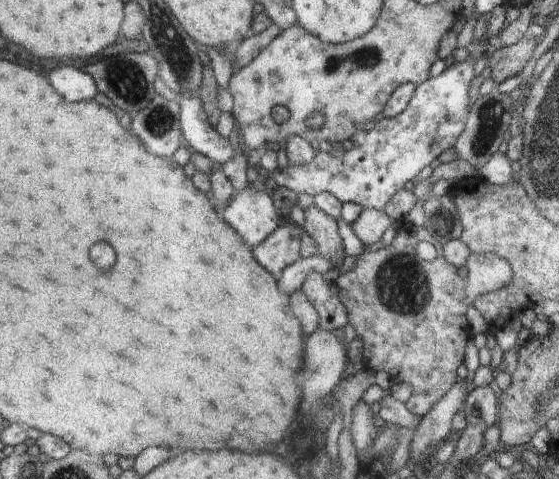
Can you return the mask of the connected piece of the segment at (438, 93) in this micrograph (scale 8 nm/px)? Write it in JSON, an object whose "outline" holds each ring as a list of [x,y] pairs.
{"outline":[[[467,57],[464,61],[455,62],[445,68],[439,76],[419,84],[417,93],[401,114],[391,118],[381,117],[373,129],[365,132],[357,141],[346,145],[343,153],[332,155],[331,152],[316,149],[311,163],[305,165],[288,163],[286,167],[278,167],[275,171],[271,171],[269,176],[277,185],[283,185],[297,194],[307,193],[315,197],[327,191],[339,198],[342,204],[357,203],[362,208],[383,210],[398,191],[403,191],[403,187],[407,187],[407,183],[415,183],[415,179],[419,179],[417,175],[421,173],[423,167],[438,164],[440,159],[443,159],[443,155],[447,155],[447,151],[451,151],[451,147],[454,147],[455,142],[461,137],[471,106],[468,102],[468,93],[471,81],[476,77],[475,61],[473,57]]]}

